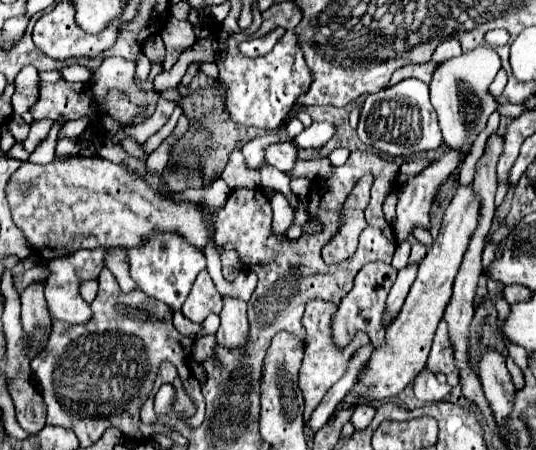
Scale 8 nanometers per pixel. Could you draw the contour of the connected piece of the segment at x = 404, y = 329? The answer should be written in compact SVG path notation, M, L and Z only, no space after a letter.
M458 186L452 202L448 204L442 220L440 234L428 252L428 256L420 262L420 272L416 276L416 282L410 288L410 294L398 312L398 318L392 322L392 328L388 328L388 344L384 348L376 348L370 356L368 370L358 386L354 386L346 398L340 402L342 408L348 408L352 404L368 404L368 402L382 402L384 398L398 396L426 366L426 358L432 346L434 332L438 328L438 322L444 316L444 308L452 294L452 282L460 268L462 256L468 248L468 242L474 234L474 228L480 220L480 196L476 196L474 186Z

